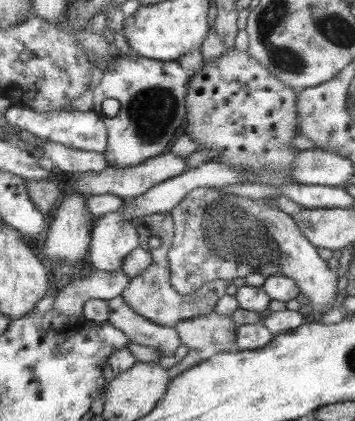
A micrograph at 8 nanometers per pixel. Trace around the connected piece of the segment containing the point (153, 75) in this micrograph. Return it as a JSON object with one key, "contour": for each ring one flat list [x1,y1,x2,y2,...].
{"contour":[[132,50,127,54,119,54,119,57,105,71,102,81,93,89,93,111,100,113,103,101,109,99,109,97,117,99,121,103,121,108,115,117,107,117,107,115,101,114,109,134,108,148,104,153,109,166,135,167,153,156,169,151,186,123,186,95,189,91,189,85,191,85,191,79,205,67,205,62,206,59,201,50,189,52,175,61,164,62,143,57]]}

